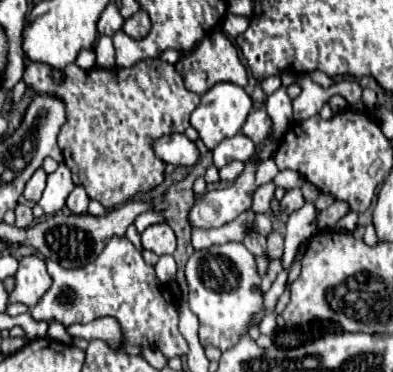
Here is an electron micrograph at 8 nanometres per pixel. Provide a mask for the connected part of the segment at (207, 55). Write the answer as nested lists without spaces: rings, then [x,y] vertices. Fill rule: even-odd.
[[[216,30],[212,34],[208,34],[188,56],[182,56],[174,68],[178,70],[178,74],[184,78],[184,84],[190,92],[196,92],[196,94],[204,94],[208,92],[214,84],[218,82],[232,82],[232,84],[238,84],[238,86],[246,86],[248,84],[248,76],[246,76],[246,68],[242,66],[240,58],[238,58],[238,52],[232,44],[232,40],[222,32],[222,30]]]

